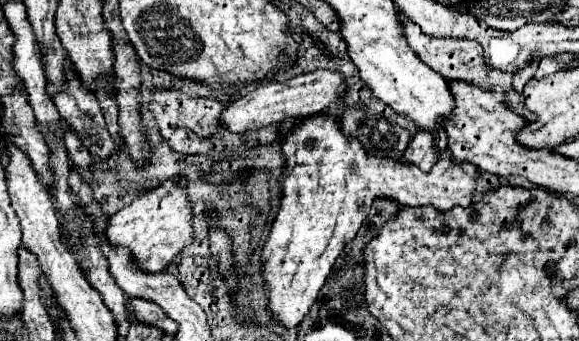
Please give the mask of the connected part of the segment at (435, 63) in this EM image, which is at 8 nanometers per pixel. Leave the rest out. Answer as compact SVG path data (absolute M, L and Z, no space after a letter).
M401 17L401 25L405 27L405 35L409 39L409 45L413 47L413 51L417 51L417 55L421 55L421 61L425 61L433 71L441 73L445 79L457 79L457 81L465 81L471 85L481 87L483 91L493 91L495 87L499 87L505 93L505 103L517 111L521 117L525 117L527 121L535 121L537 115L531 113L525 103L523 103L523 95L517 93L513 89L513 75L515 73L507 73L507 71L497 71L489 65L485 65L485 57L483 57L483 49L479 43L467 41L467 39L435 39L435 37L427 37L421 33L421 29L415 23L409 23L405 17Z

